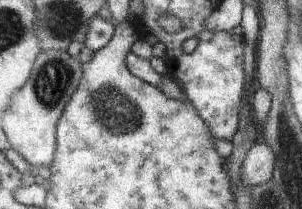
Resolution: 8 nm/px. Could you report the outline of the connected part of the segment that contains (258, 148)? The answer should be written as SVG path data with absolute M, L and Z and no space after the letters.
M257 140L252 148L248 149L242 163L242 182L250 189L258 184L268 182L272 177L276 158L274 152L266 142Z

